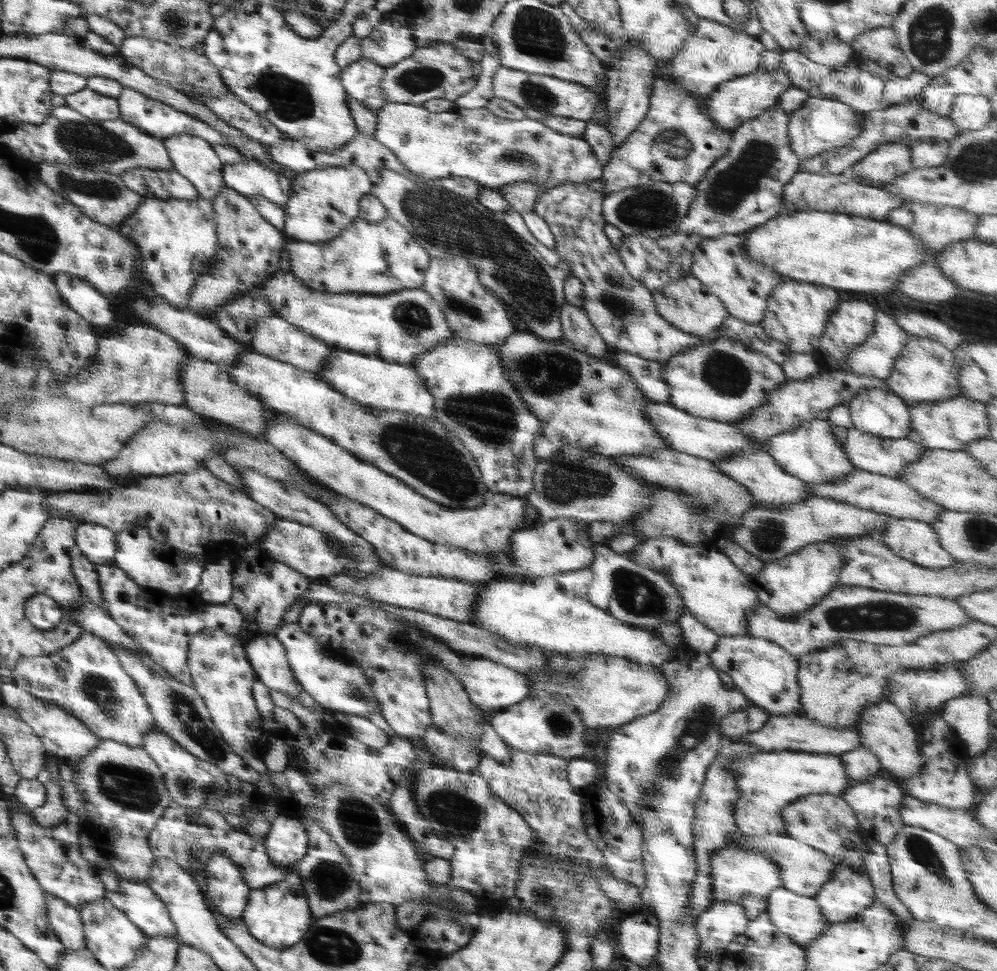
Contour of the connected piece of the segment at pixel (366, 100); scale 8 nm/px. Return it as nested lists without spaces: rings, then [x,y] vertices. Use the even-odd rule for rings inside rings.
[[[362,56],[342,69],[340,82],[349,96],[376,112],[386,104],[380,90],[384,71],[385,67]]]

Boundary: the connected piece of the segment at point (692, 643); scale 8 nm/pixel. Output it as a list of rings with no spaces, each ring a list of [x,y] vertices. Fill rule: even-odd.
[[[686,607],[682,610],[677,624],[681,628],[681,634],[686,645],[695,651],[702,652],[702,654],[709,655],[716,648],[718,640],[720,640],[719,634],[698,622]]]

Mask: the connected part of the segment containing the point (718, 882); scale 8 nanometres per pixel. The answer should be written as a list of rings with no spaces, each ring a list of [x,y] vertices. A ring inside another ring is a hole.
[[[729,847],[716,852],[708,864],[712,867],[710,877],[714,885],[711,904],[718,901],[738,901],[744,907],[748,920],[755,919],[765,911],[772,890],[783,887],[778,863],[774,863],[774,860],[763,852]]]

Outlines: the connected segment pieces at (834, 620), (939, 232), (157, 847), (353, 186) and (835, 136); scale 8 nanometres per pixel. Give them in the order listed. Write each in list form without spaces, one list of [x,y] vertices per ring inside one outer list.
[[[836,585],[816,606],[798,618],[784,620],[766,604],[748,618],[748,635],[772,640],[800,658],[812,649],[830,647],[836,639],[856,639],[879,645],[905,645],[938,630],[960,628],[974,621],[954,597],[911,595],[872,588]]]
[[[914,201],[906,202],[900,208],[888,212],[885,220],[901,228],[909,229],[911,234],[915,234],[917,238],[921,239],[929,254],[933,254],[933,252],[940,253],[944,247],[951,243],[975,239],[975,230],[978,225],[978,215],[976,213],[956,207],[937,206]]]
[[[172,805],[168,807],[160,817],[154,830],[151,831],[150,845],[151,849],[154,850],[155,857],[174,860],[182,869],[190,872],[190,874],[195,872],[194,867],[196,866],[206,870],[205,864],[208,863],[208,860],[212,857],[215,850],[223,850],[229,857],[229,860],[232,860],[234,865],[240,869],[242,879],[244,879],[244,882],[246,882],[250,889],[264,888],[272,883],[278,882],[278,880],[284,880],[289,873],[296,873],[297,864],[290,867],[277,866],[277,864],[268,857],[264,843],[252,841],[252,838],[244,831],[236,830],[236,828],[230,826],[228,821],[220,814],[220,811],[210,809],[208,806],[190,808]]]
[[[354,163],[298,173],[291,180],[290,200],[284,204],[284,235],[297,241],[324,243],[337,238],[359,218],[359,202],[372,193],[375,175]]]
[[[810,97],[800,108],[789,113],[790,147],[798,155],[798,160],[804,161],[824,151],[833,151],[835,148],[849,145],[852,139],[862,133],[864,117],[864,112],[858,112],[840,100],[830,97]]]

